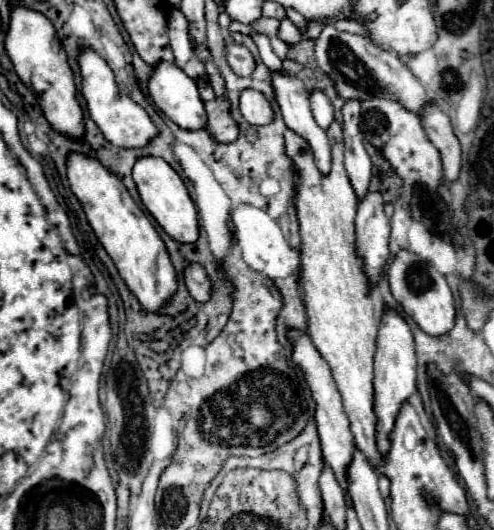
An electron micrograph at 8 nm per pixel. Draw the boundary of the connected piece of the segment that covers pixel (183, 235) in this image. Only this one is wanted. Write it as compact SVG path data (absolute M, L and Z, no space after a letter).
M140 157L134 163L132 179L138 187L140 199L144 207L154 215L154 219L160 223L160 227L176 241L180 243L194 243L198 239L198 213L196 207L186 191L184 181L178 177L178 173L160 157Z

